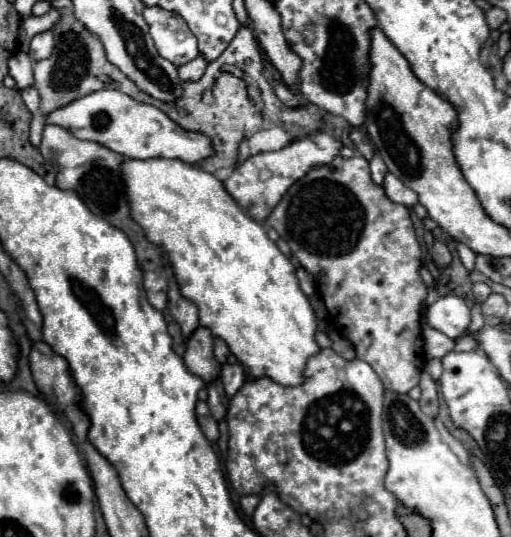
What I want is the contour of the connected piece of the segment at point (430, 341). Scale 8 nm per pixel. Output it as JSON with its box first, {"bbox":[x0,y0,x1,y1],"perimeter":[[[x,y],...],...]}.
{"bbox":[422,314,455,358],"perimeter":[[[426,314],[422,319],[422,333],[427,358],[443,358],[447,352],[451,352],[455,348],[453,338],[447,338],[445,334],[441,334],[441,332],[427,326]]]}

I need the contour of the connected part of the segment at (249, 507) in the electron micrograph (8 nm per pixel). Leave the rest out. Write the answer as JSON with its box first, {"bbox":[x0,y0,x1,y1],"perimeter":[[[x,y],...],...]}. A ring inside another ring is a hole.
{"bbox":[239,494,259,516],"perimeter":[[[255,494],[241,496],[241,500],[239,500],[239,506],[241,506],[241,510],[243,510],[245,516],[253,516],[257,504],[259,504],[259,496],[255,496]]]}

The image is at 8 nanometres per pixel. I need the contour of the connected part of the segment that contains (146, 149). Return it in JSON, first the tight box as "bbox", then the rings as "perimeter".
{"bbox":[47,90,215,164],"perimeter":[[[97,90],[83,98],[77,98],[71,104],[47,114],[47,124],[61,126],[75,138],[97,142],[125,158],[179,158],[183,162],[197,164],[215,154],[209,136],[183,130],[153,104],[137,102],[119,90]]]}

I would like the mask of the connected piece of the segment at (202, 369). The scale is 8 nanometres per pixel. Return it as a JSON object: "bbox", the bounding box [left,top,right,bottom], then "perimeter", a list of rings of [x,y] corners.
{"bbox":[183,326,221,384],"perimeter":[[[199,326],[193,336],[187,340],[187,352],[183,356],[187,368],[197,374],[199,378],[203,378],[205,384],[213,382],[219,372],[221,372],[221,364],[215,360],[213,354],[213,334]]]}

